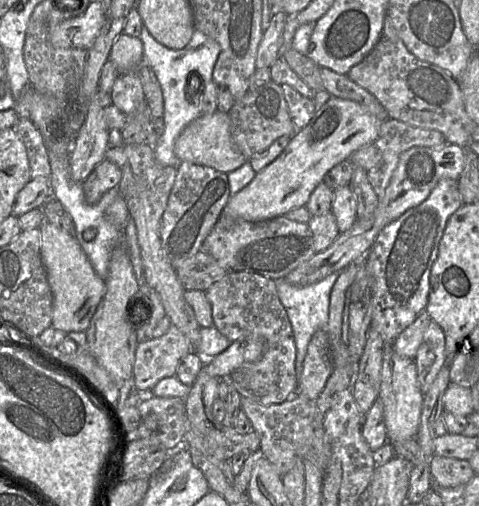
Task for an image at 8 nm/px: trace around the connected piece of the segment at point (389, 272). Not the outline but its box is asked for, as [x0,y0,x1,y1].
[365,179,463,345]

